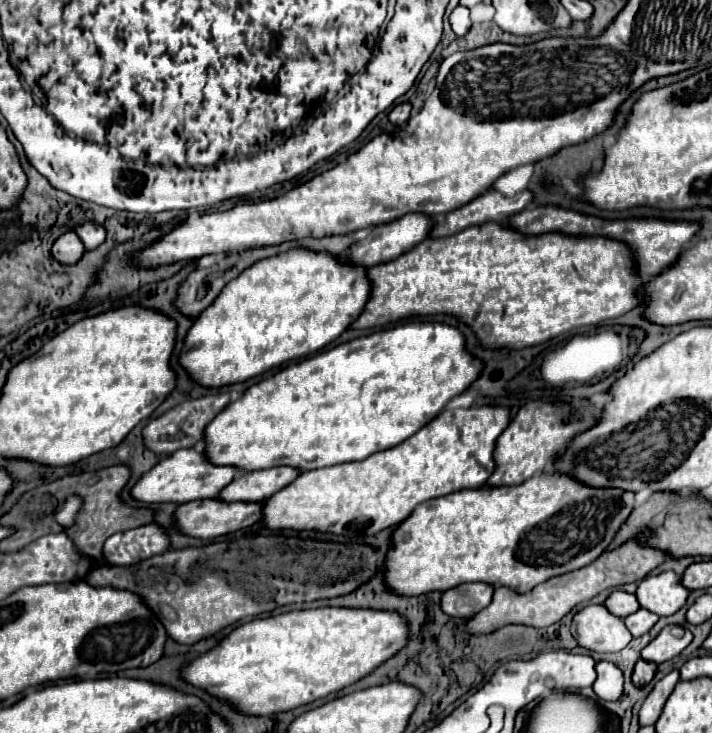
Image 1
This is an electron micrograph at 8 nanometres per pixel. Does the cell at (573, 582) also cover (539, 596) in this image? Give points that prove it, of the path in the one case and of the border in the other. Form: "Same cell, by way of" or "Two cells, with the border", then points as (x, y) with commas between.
Same cell, by way of (556, 589)

